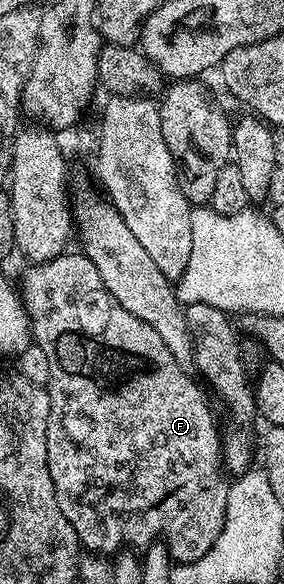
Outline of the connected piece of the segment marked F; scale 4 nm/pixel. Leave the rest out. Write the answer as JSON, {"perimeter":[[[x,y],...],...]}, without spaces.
{"perimeter":[[[68,250],[48,263],[31,266],[23,276],[21,295],[29,317],[32,341],[39,344],[41,350],[45,350],[45,354],[53,358],[49,366],[51,377],[45,386],[51,403],[47,423],[47,461],[57,494],[57,506],[61,506],[61,514],[69,518],[69,526],[73,526],[80,545],[88,553],[115,554],[126,549],[126,544],[143,550],[161,538],[171,554],[172,561],[188,564],[201,558],[207,553],[209,546],[217,542],[217,534],[221,534],[231,485],[223,466],[221,431],[219,432],[218,426],[215,425],[215,416],[207,405],[207,396],[195,385],[192,373],[182,368],[177,358],[173,358],[173,354],[169,354],[169,346],[161,342],[161,334],[157,334],[153,326],[141,322],[141,318],[133,318],[133,314],[129,314],[129,310],[125,310],[125,306],[121,306],[121,302],[117,302],[117,298],[113,298],[109,290],[105,290],[105,282],[101,282],[97,266],[93,266],[91,259],[84,256],[82,251]]]}

